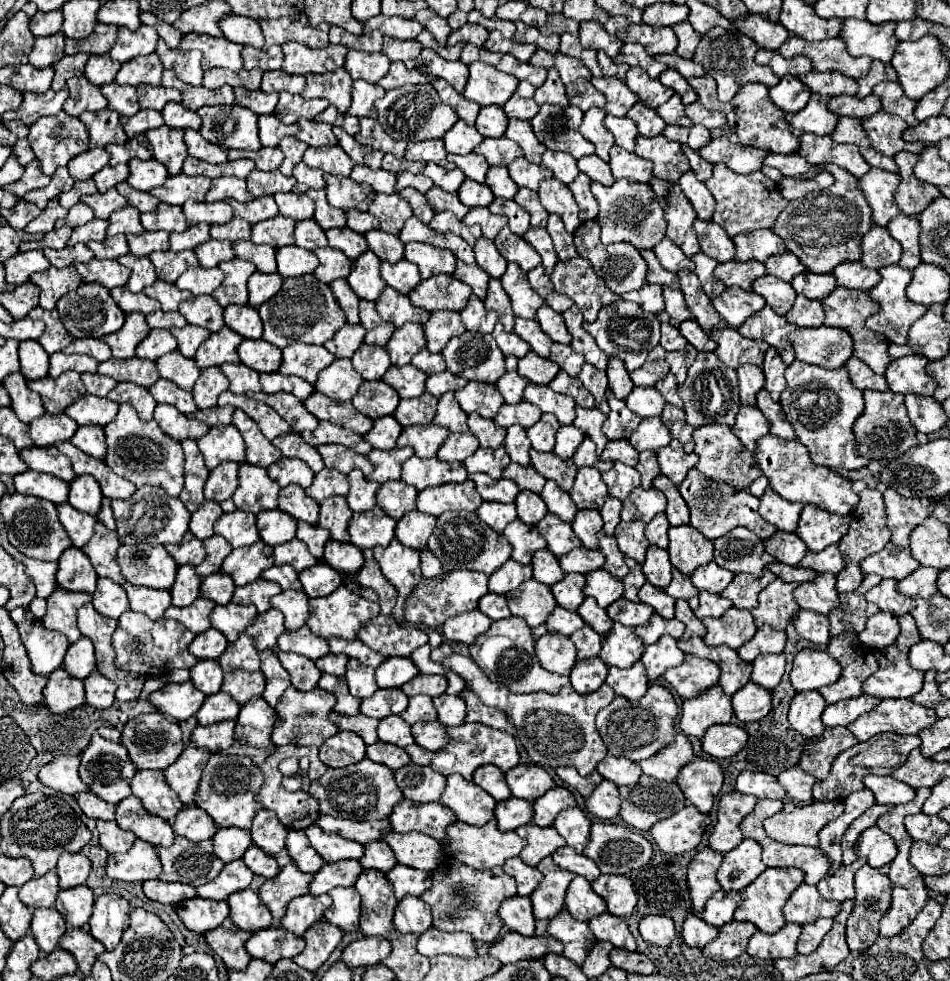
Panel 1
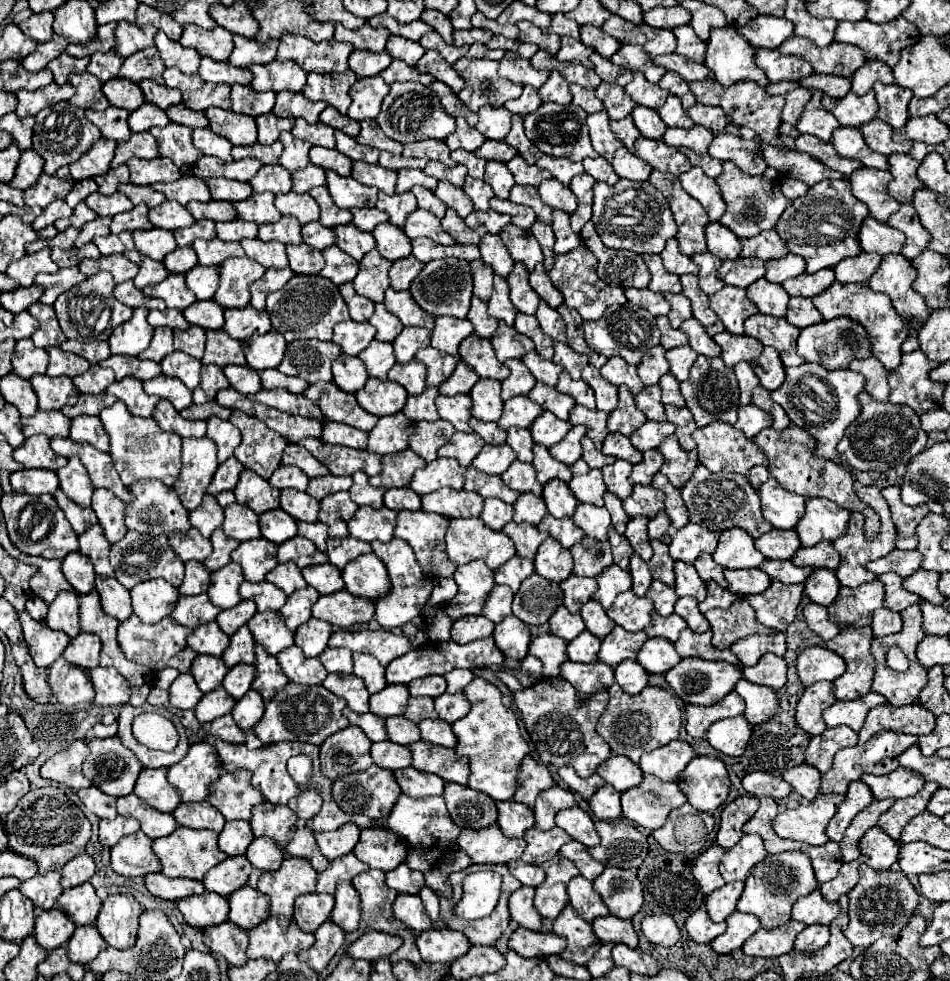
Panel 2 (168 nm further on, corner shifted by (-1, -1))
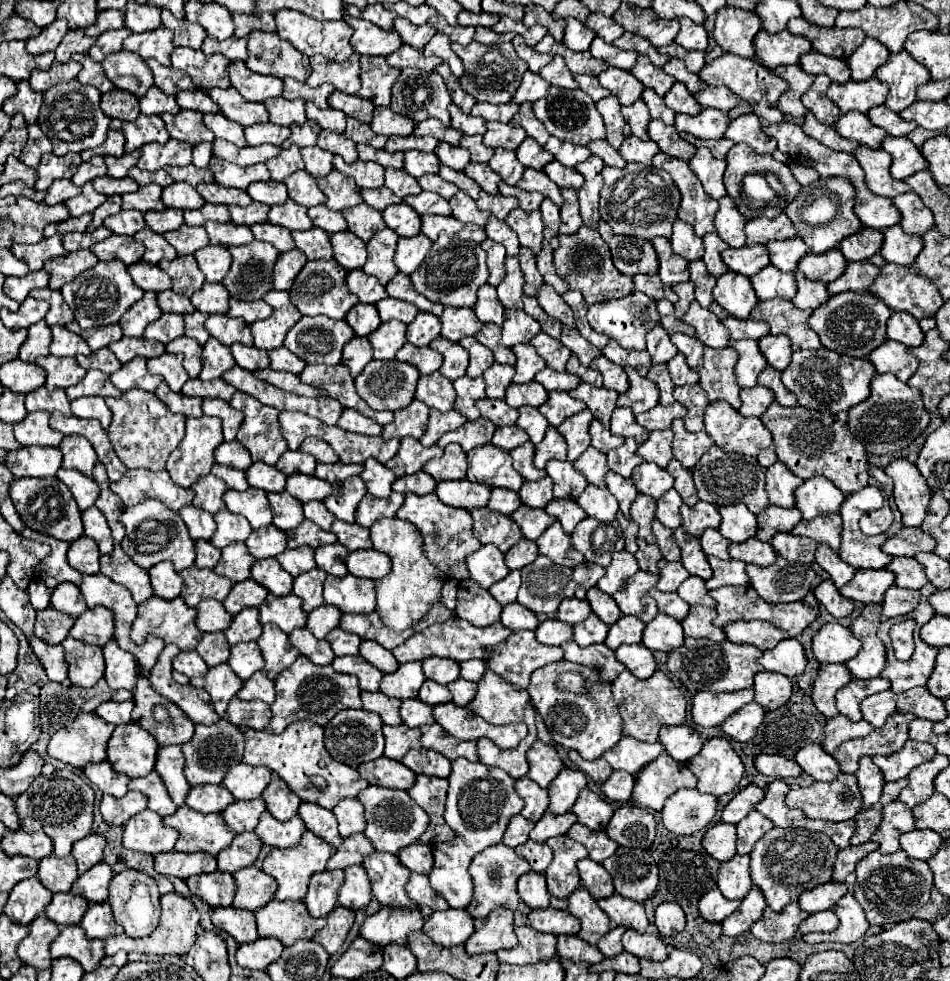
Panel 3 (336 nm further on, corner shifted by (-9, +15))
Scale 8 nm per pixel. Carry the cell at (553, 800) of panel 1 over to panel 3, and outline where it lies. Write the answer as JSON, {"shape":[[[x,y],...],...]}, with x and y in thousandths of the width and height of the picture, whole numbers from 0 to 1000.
{"shape":[[[593,783],[586,793],[578,799],[576,807],[578,807],[578,828],[582,830],[595,830],[601,826],[601,822],[605,820],[609,807],[618,801],[616,789],[612,789],[609,785],[601,785],[601,783]]]}

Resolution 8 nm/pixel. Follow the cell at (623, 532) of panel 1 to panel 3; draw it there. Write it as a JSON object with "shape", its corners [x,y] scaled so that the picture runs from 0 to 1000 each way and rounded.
{"shape":[[[673,504],[668,508],[668,512],[664,514],[664,528],[673,534],[673,548],[681,550],[683,555],[689,552],[689,546],[685,540],[685,532],[689,528],[689,518],[692,518],[692,512],[679,504]]]}

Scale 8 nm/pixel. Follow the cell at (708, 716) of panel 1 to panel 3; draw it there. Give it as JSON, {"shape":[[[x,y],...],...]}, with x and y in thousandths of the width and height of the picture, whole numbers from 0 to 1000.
{"shape":[[[793,701],[776,703],[776,705],[748,705],[738,703],[729,709],[729,734],[736,740],[757,740],[765,730],[769,730],[774,724],[778,724],[782,718],[788,718],[793,714],[795,705]]]}

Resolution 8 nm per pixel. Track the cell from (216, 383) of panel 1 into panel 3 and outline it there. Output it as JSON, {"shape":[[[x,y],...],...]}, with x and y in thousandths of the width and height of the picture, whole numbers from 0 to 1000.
{"shape":[[[220,345],[218,351],[214,353],[214,379],[209,381],[209,387],[226,387],[233,385],[235,379],[247,373],[247,367],[243,363],[241,353],[233,351],[226,345]]]}

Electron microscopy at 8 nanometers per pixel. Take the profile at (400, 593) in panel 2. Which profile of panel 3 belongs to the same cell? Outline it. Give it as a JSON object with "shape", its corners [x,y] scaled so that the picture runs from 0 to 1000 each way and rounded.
{"shape":[[[405,528],[393,534],[391,538],[393,559],[412,567],[414,579],[407,587],[395,591],[397,595],[397,626],[401,628],[407,640],[422,644],[445,630],[445,626],[454,620],[458,612],[464,610],[464,597],[468,587],[447,571],[447,563],[443,561],[443,542],[435,538],[435,534],[420,528]]]}

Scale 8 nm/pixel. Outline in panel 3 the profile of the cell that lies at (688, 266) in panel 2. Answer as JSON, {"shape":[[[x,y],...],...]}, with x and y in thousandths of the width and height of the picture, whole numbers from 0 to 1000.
{"shape":[[[717,224],[708,228],[708,241],[706,241],[706,253],[711,259],[719,261],[721,265],[734,265],[740,261],[740,245],[732,241],[729,232]]]}

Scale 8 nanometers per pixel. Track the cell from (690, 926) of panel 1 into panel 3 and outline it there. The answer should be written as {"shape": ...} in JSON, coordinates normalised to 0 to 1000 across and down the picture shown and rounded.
{"shape":[[[757,905],[746,907],[736,917],[736,930],[742,940],[761,940],[767,932],[774,930],[776,924],[778,924],[778,917],[772,917],[772,919],[763,917]]]}

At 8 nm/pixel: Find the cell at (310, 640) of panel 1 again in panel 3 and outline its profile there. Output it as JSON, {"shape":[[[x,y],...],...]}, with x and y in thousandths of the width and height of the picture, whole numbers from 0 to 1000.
{"shape":[[[340,616],[340,618],[332,620],[329,624],[325,624],[323,640],[332,650],[340,652],[348,642],[353,642],[357,638],[357,632],[359,632],[359,622],[351,620],[346,616]]]}

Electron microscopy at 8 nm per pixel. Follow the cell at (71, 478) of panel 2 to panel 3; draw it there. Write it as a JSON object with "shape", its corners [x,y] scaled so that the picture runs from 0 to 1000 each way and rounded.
{"shape":[[[68,444],[68,449],[62,453],[62,459],[66,461],[66,477],[81,479],[89,483],[92,487],[98,487],[98,477],[102,473],[102,465],[98,455],[87,444]]]}

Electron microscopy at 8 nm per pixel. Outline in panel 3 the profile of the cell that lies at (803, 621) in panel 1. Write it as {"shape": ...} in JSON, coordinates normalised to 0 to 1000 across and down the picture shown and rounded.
{"shape":[[[868,591],[868,593],[864,593],[860,599],[858,599],[858,610],[860,610],[860,614],[875,626],[875,628],[879,628],[879,630],[889,630],[889,628],[894,628],[896,624],[898,624],[898,614],[896,612],[892,612],[892,610],[887,610],[885,606],[883,606],[883,601],[879,599],[879,595],[875,595],[875,591]]]}

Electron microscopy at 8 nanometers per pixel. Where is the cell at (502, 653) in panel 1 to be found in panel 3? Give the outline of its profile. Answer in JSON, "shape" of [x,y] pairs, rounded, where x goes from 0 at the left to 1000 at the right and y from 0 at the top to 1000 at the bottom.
{"shape":[[[540,614],[536,618],[529,620],[527,624],[527,634],[532,640],[544,644],[544,642],[563,642],[567,638],[567,632],[561,624],[557,624],[557,620]]]}

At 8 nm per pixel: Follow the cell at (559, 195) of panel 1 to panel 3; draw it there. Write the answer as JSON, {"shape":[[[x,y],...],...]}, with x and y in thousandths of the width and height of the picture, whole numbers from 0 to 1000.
{"shape":[[[582,163],[578,165],[574,171],[574,177],[588,190],[588,192],[605,192],[612,194],[612,190],[616,188],[616,181],[605,173],[605,171],[597,171],[591,165]]]}

